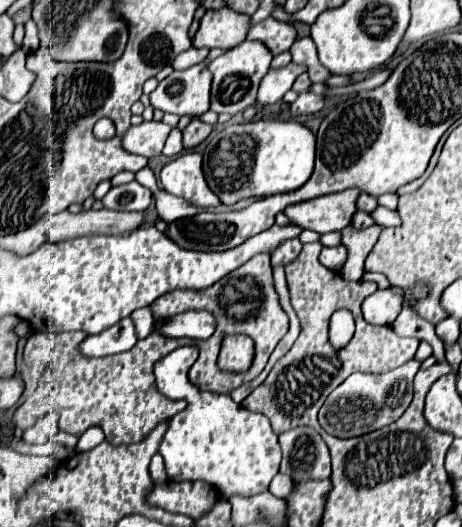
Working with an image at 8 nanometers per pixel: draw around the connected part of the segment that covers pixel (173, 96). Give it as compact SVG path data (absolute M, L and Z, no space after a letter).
M214 48L210 50L204 62L190 66L186 70L174 70L150 94L152 106L162 112L172 112L178 116L204 114L210 106L210 82L213 78L208 70L208 64L218 54L222 52Z

